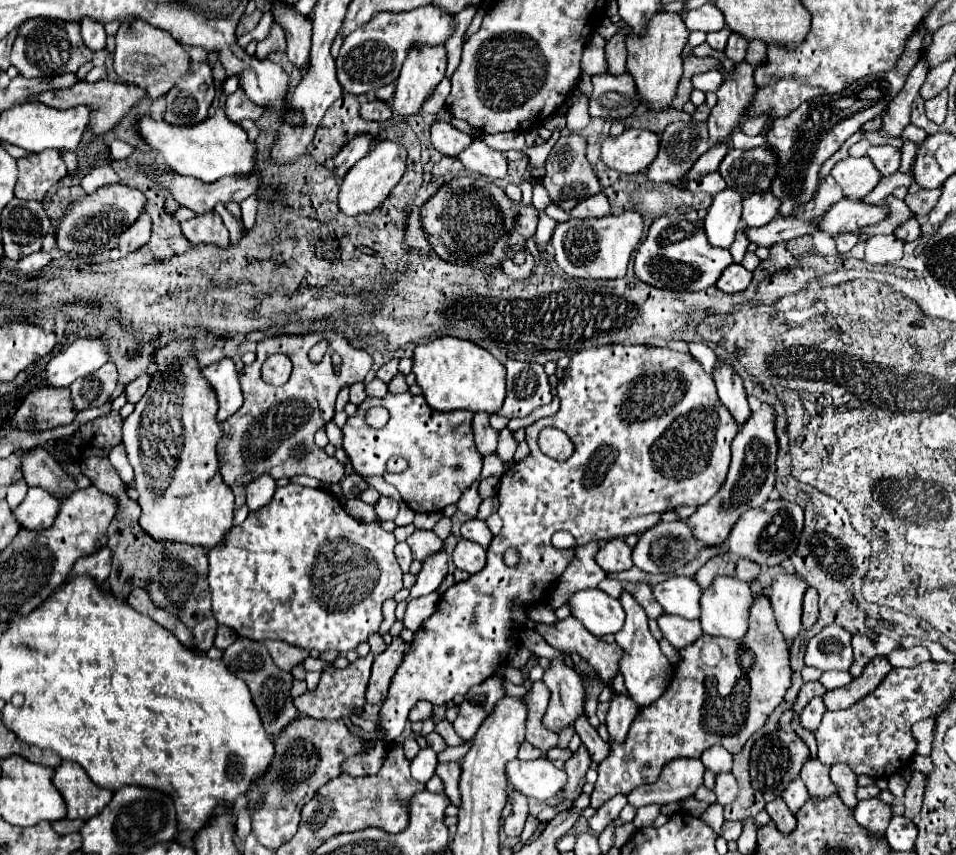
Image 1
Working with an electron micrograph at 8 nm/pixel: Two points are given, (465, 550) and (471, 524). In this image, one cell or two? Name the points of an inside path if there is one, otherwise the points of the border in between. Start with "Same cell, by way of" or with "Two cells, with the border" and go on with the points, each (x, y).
Two cells, with the border (460, 537), (464, 539), (469, 539), (474, 543), (478, 543), (478, 545), (481, 545), (485, 550), (487, 550)

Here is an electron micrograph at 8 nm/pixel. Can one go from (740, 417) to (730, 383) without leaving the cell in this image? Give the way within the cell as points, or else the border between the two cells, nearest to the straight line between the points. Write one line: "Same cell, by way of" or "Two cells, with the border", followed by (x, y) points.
Same cell, by way of (731, 396)

